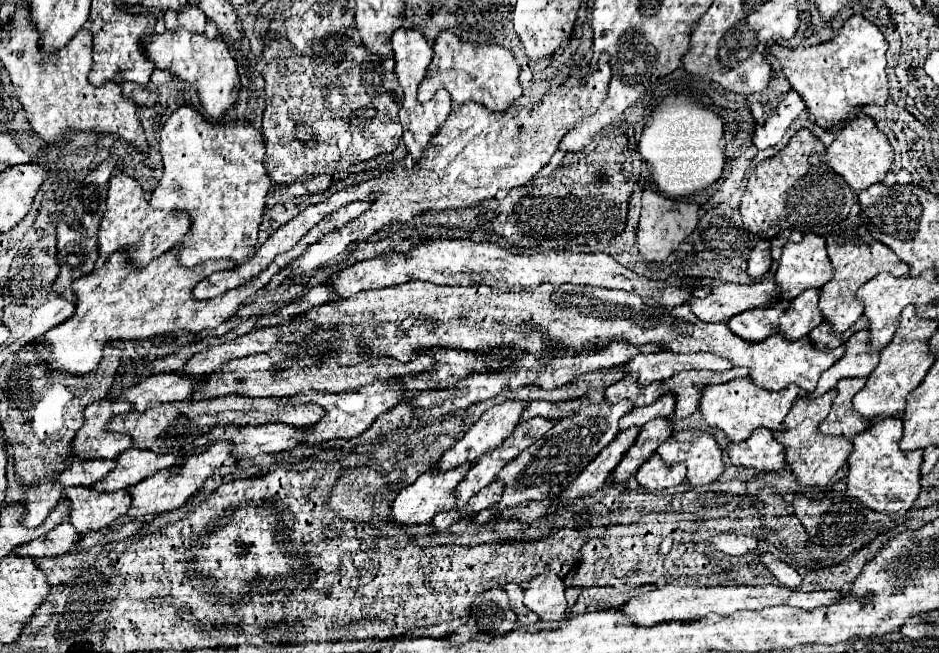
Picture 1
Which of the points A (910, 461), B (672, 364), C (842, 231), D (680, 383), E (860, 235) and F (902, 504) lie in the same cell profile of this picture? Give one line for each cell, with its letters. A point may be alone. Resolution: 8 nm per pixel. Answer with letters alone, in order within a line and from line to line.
A F
B
C E
D

